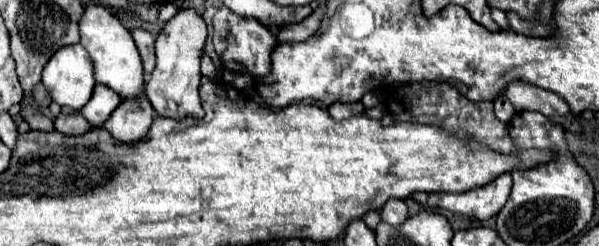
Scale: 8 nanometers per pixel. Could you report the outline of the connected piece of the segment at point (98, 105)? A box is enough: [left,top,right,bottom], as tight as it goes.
[80,84,122,126]

